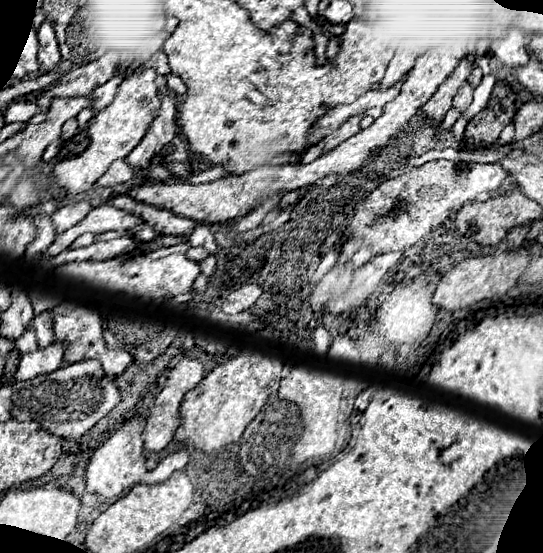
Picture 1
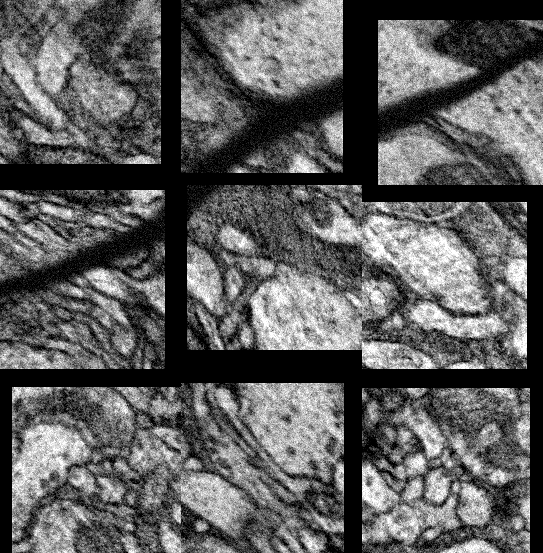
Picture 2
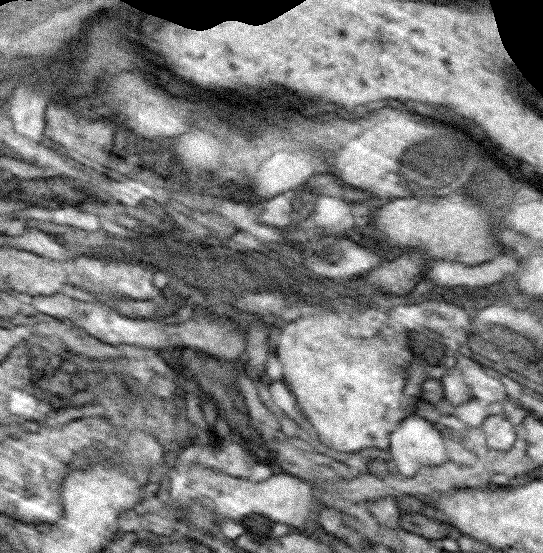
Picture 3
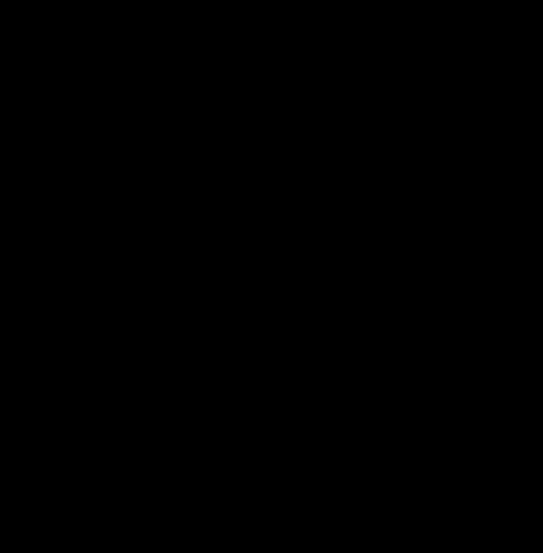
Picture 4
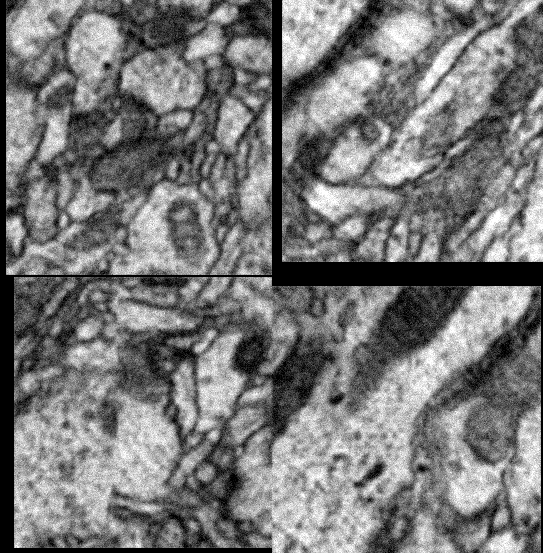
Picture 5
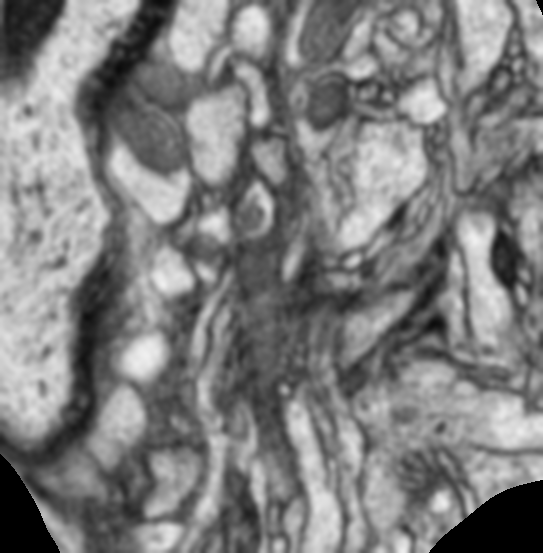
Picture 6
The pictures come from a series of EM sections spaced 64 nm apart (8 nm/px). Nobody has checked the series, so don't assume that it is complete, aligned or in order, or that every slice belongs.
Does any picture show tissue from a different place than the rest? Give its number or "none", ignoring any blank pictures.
none

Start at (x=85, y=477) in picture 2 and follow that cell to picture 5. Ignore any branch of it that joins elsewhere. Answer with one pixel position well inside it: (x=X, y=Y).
(x=207, y=475)

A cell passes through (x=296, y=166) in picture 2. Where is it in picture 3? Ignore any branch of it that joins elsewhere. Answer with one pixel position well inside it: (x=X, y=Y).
(x=306, y=208)

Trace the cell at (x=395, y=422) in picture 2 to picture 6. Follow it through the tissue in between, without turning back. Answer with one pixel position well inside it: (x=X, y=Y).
(x=361, y=36)

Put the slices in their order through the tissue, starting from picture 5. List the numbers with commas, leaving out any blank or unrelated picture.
5, 1, 6, 3, 2

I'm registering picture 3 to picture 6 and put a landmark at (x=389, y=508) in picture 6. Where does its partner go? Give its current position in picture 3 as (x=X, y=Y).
(x=32, y=344)

